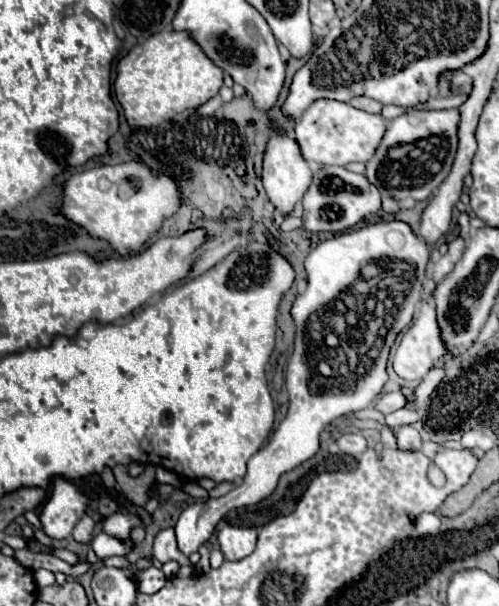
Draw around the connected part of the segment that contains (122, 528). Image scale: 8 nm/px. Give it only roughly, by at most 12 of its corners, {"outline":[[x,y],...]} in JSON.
{"outline":[[131,513],[103,519],[103,531],[119,539],[129,535],[141,519]]}

